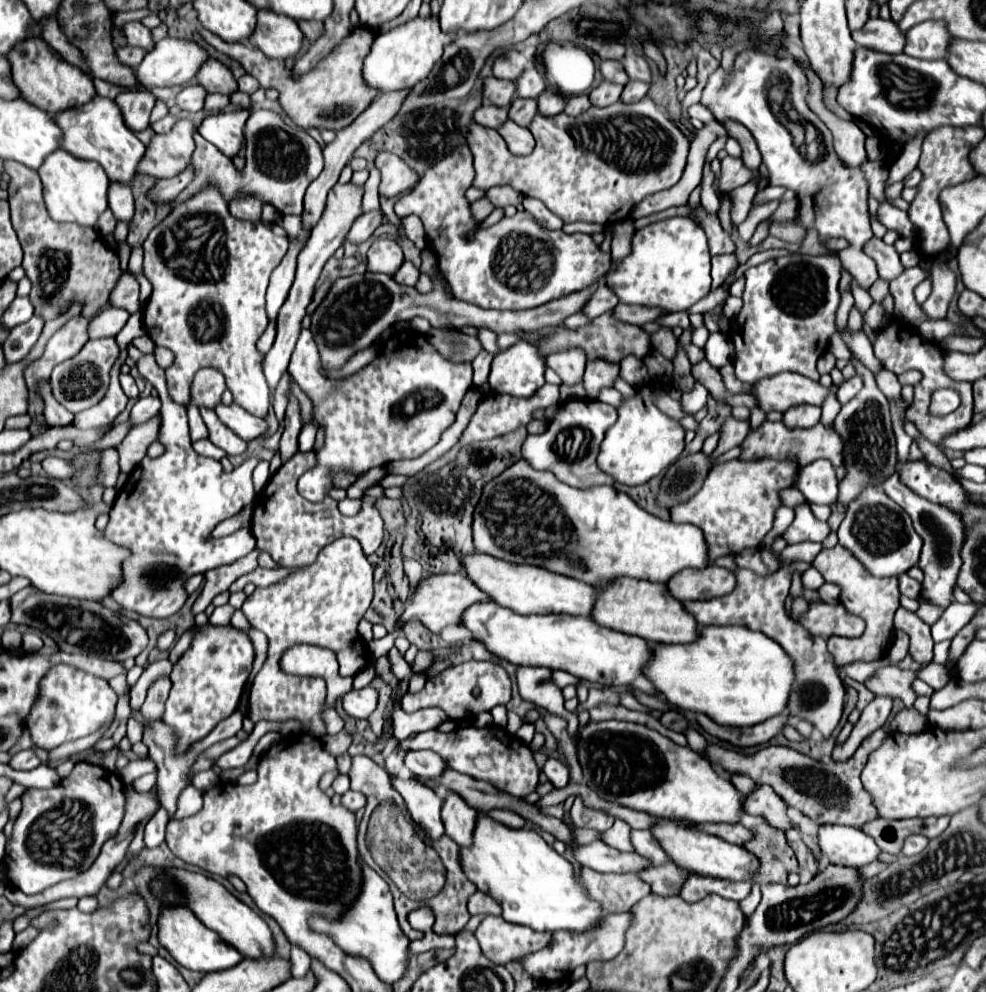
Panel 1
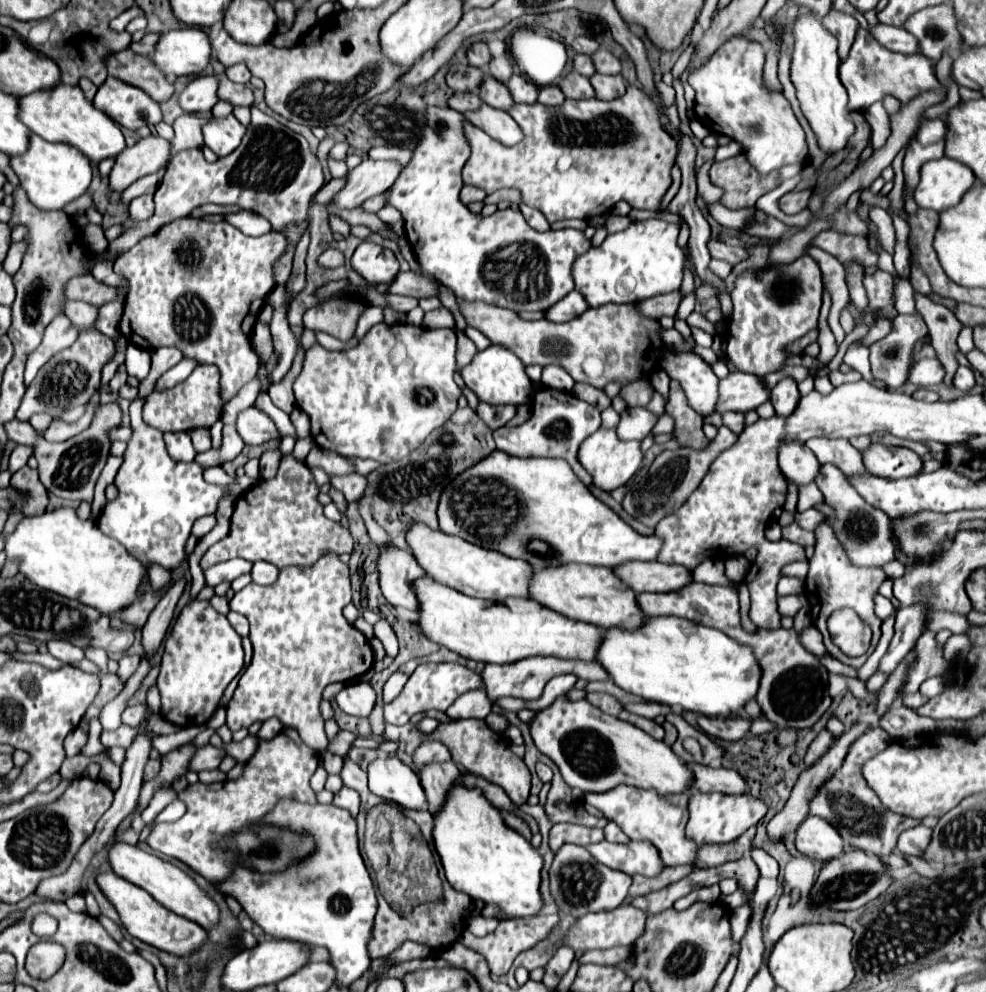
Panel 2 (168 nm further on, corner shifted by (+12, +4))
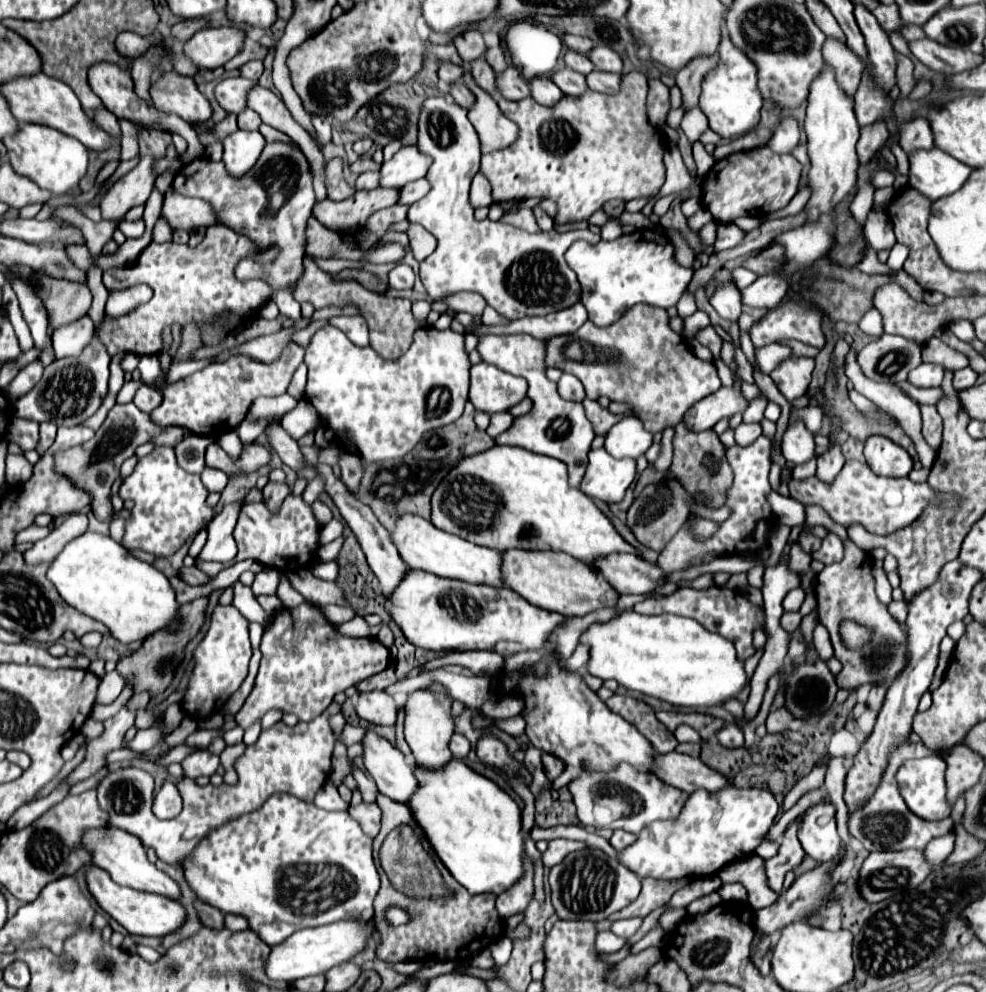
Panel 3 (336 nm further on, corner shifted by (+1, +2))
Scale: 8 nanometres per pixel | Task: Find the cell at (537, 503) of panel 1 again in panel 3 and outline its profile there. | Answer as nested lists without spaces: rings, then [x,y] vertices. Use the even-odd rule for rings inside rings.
[[[495,445],[483,453],[475,453],[475,455],[469,455],[469,457],[463,457],[445,477],[443,481],[435,487],[433,495],[431,495],[431,523],[437,525],[439,529],[447,531],[447,533],[453,533],[453,535],[459,535],[475,545],[481,545],[481,547],[489,547],[489,549],[497,549],[497,551],[507,551],[507,549],[527,549],[527,551],[563,551],[575,559],[581,559],[585,563],[593,563],[597,557],[601,555],[609,555],[609,553],[637,553],[637,549],[633,549],[617,531],[615,527],[611,525],[611,521],[597,509],[597,505],[585,495],[581,493],[579,489],[573,489],[567,485],[567,467],[553,459],[553,457],[547,457],[547,455],[537,455],[537,453],[531,453],[527,449],[521,449],[521,447],[511,447],[511,445]]]

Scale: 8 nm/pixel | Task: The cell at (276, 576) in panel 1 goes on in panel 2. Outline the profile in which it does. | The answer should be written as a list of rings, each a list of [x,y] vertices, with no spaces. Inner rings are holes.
[[[232,559],[232,561],[224,561],[224,563],[210,567],[210,571],[204,571],[204,577],[206,577],[206,585],[216,587],[222,581],[232,583],[234,579],[238,579],[240,575],[246,575],[246,573],[248,573],[248,561]]]

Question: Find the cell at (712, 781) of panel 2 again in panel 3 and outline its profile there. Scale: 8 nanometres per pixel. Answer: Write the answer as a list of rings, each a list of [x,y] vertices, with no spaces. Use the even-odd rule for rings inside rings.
[[[677,751],[665,755],[657,753],[653,759],[655,761],[651,763],[651,773],[663,779],[667,785],[673,785],[681,791],[687,793],[693,793],[697,789],[719,791],[729,785],[721,773],[709,769],[701,759],[681,755]]]

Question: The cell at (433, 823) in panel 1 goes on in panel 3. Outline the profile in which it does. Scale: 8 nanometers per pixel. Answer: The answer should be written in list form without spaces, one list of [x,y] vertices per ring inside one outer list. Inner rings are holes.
[[[367,729],[363,737],[363,765],[373,777],[379,791],[393,801],[405,803],[417,789],[413,767],[405,761],[403,753],[385,737]]]

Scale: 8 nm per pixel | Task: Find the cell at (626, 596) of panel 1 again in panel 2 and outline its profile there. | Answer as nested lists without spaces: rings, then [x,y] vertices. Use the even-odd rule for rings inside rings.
[[[570,563],[568,567],[536,569],[536,579],[532,581],[532,599],[570,619],[592,623],[602,629],[618,627],[634,631],[644,625],[646,617],[638,605],[636,591],[628,587],[610,567],[584,567]]]

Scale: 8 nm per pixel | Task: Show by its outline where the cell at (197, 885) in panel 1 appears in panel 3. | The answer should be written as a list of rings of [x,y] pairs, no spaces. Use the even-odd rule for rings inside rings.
[[[107,825],[105,829],[87,829],[83,833],[83,849],[91,855],[91,863],[105,869],[115,883],[131,889],[151,891],[171,899],[179,899],[179,885],[171,877],[167,877],[163,871],[159,871],[155,865],[149,863],[145,855],[145,847],[135,835],[111,825]]]

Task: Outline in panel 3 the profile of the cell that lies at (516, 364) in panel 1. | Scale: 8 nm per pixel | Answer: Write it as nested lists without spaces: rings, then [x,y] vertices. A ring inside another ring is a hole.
[[[481,361],[479,365],[471,367],[471,387],[469,387],[469,401],[477,411],[483,413],[499,413],[507,411],[515,403],[519,403],[527,395],[525,381],[521,377],[503,373]]]

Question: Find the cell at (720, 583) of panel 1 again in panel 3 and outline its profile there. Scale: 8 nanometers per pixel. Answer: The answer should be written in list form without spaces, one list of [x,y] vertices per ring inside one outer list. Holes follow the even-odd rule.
[[[611,553],[605,557],[597,557],[593,565],[607,581],[611,581],[611,587],[619,595],[641,595],[663,585],[665,573],[657,565],[649,565],[633,553]]]

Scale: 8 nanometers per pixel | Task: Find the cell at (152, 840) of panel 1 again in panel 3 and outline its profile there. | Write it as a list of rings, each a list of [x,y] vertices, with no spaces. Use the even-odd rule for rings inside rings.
[[[165,783],[155,795],[153,813],[159,819],[171,819],[171,817],[175,817],[181,811],[181,805],[183,805],[183,801],[179,797],[177,787],[173,783]]]

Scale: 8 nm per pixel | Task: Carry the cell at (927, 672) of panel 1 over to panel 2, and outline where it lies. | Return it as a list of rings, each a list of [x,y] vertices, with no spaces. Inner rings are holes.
[[[878,671],[878,673],[874,673],[868,681],[866,681],[866,687],[868,687],[868,691],[878,691],[886,681],[888,681],[888,677],[890,677],[890,673],[882,673],[882,671]]]

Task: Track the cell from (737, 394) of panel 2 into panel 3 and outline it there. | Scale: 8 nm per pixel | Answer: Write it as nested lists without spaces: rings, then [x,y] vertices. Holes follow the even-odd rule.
[[[723,387],[717,393],[711,393],[709,397],[691,405],[691,409],[687,409],[687,413],[683,415],[683,423],[689,431],[699,433],[711,429],[721,417],[733,417],[735,413],[743,413],[747,405],[749,403],[741,391],[735,391],[733,387]]]

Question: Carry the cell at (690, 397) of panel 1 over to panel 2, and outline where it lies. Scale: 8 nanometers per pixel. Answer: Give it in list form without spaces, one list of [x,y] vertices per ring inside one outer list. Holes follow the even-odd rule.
[[[644,407],[626,409],[620,415],[618,435],[620,435],[620,439],[644,439],[656,423],[658,423],[658,415]]]

